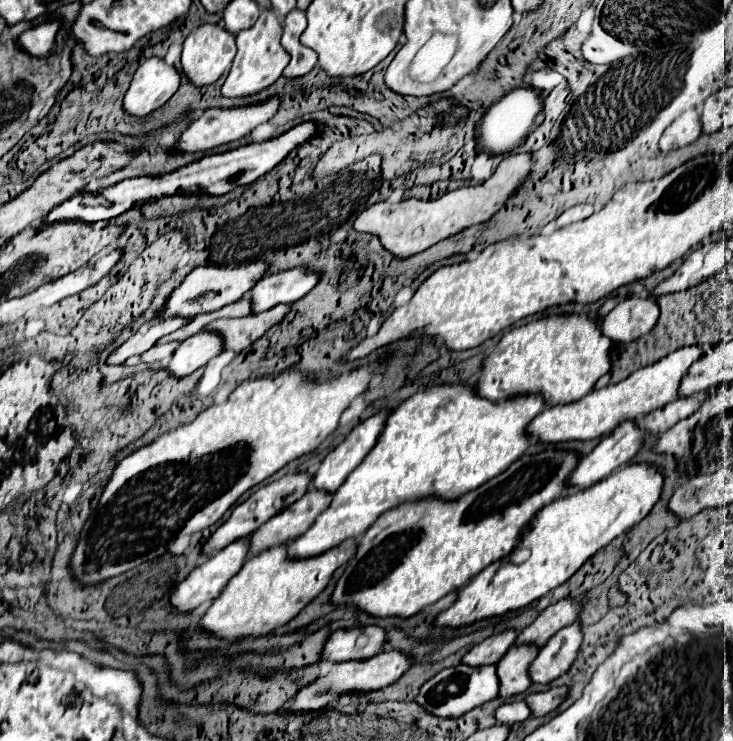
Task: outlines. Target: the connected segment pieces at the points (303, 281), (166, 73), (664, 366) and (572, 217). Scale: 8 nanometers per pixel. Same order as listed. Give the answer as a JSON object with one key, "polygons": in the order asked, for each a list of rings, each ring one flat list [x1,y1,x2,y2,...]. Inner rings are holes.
{"polygons":[[[304,266,264,276,254,286,254,290,250,290,252,308,254,312,262,312,270,310,276,304,294,304,296,300,304,298,318,282,320,274]],[[148,58,136,70,124,96,124,112,144,118,164,106,180,86,180,72,160,58]],[[692,346,692,348,680,348,672,352,670,356,658,360,656,364,650,364,646,368,636,370,626,380,618,384,610,384,600,390,592,390,584,398,564,404,564,406,552,406,544,408,526,428,526,434,530,438,536,438,542,444,560,444,560,442,572,442,572,440,594,440,604,434,614,432,614,428,626,420,634,420,638,416,644,416,646,412,652,412,656,408,662,408,664,404,672,402,678,392,678,384,684,376,684,372,690,368,694,360,698,360,708,346]],[[578,204,574,208,568,208,566,212,562,212,558,218,556,218,556,228,562,228,562,226,568,226,568,224,574,224,574,222,580,222,584,218,588,218,592,214,592,206,590,204]]]}

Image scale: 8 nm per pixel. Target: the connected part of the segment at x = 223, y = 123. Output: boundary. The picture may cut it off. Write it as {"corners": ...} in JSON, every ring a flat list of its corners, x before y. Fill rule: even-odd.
{"corners":[[268,98,266,102,262,104,256,104,256,106,244,106,244,108,232,108,232,110,224,110,224,108,210,108,206,110,200,118,196,118,184,132,182,136,178,138,176,142,176,148,172,150,172,154,194,154,194,152,204,152,204,150,210,150,210,148,216,148,216,146,222,146,222,144,228,144,228,142,234,142,234,140,240,140,244,138,246,134,250,134,258,124,262,122,268,122,276,110,278,110,280,102,278,98]]}

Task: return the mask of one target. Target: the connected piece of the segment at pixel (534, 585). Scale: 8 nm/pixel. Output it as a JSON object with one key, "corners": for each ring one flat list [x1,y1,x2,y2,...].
{"corners":[[632,464,618,468,592,488,546,504,546,508,538,510,538,516,530,520,530,528,522,532,522,540,518,542,518,546,530,550,528,560,514,564,512,558,506,556,484,568,458,590,456,602,442,610,432,626,470,626,474,622,524,608,542,598,556,586,564,584,590,556,594,556,594,552,606,548,614,538,636,526,660,498,662,482,664,478,656,468,648,464]]}

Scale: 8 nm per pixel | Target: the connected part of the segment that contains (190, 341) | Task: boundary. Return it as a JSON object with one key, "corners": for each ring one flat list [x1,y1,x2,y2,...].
{"corners":[[202,330,190,338,186,338,180,348,174,352,168,368,174,376,188,376,194,370,202,368,222,352,222,336,212,330]]}

